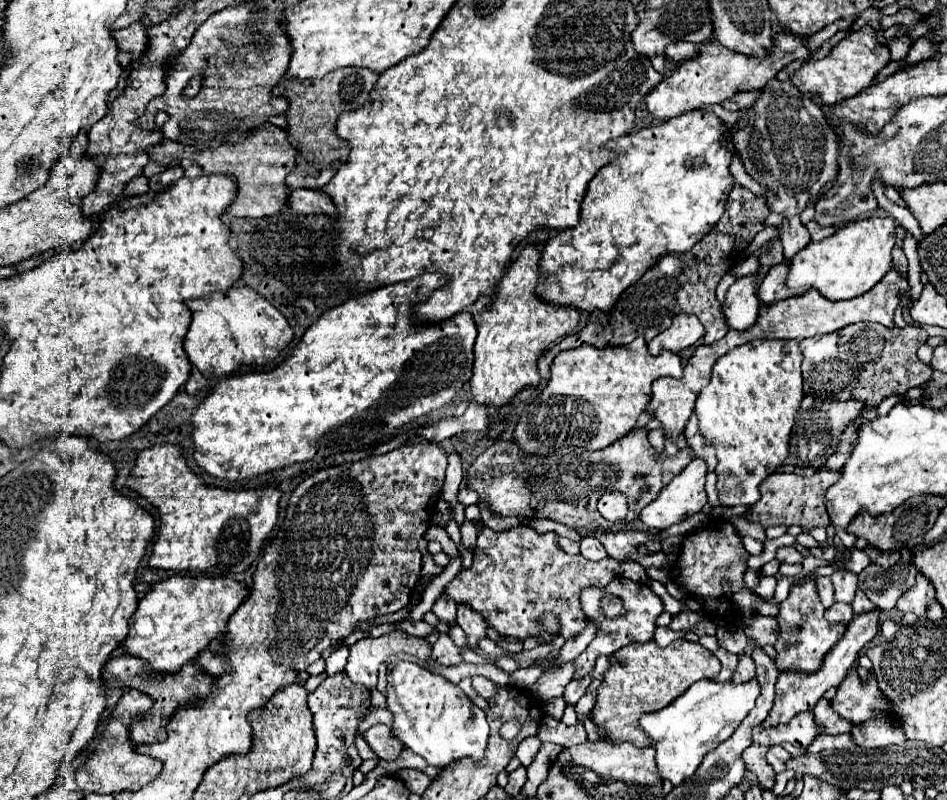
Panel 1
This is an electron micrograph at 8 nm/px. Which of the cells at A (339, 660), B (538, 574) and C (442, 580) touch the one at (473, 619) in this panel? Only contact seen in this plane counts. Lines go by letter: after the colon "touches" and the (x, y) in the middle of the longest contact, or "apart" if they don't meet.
A: apart
B: touches (475, 611)
C: apart

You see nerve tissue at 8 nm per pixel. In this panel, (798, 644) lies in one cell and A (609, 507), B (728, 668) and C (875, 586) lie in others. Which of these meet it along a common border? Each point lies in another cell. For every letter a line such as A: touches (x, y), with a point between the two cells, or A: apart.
A: apart
B: apart
C: apart

